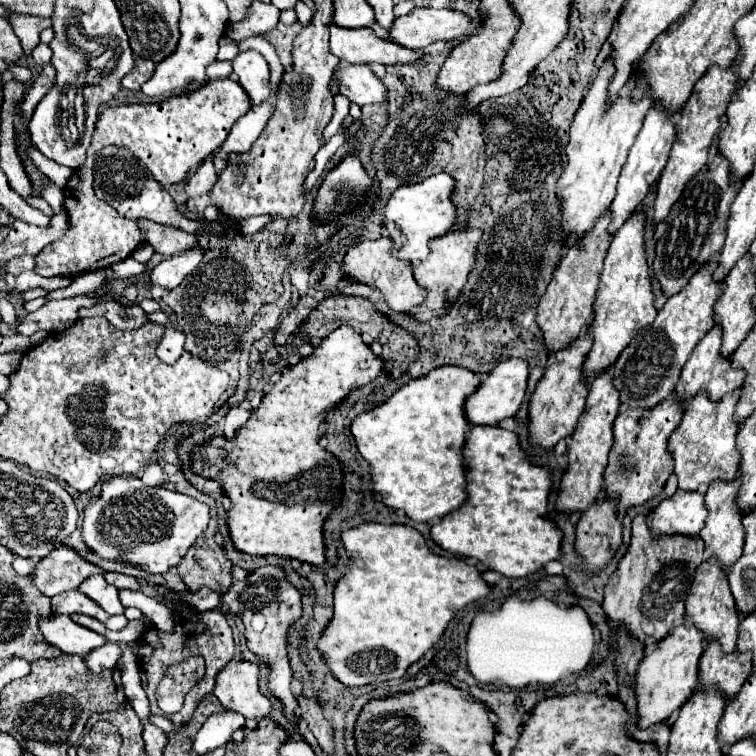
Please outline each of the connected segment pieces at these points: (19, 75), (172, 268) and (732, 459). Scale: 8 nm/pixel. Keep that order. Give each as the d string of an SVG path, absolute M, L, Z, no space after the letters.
M10 64L8 66L8 70L14 74L14 80L18 80L18 82L24 82L24 84L28 84L30 82L30 70L26 68L26 66L20 66L20 64Z
M198 240L190 250L162 260L152 270L150 286L162 286L162 288L168 288L168 290L176 288L198 266L198 262L202 260L202 254L204 252L202 252L200 240Z
M738 390L730 392L730 396L724 396L720 404L706 400L706 396L696 396L686 404L684 418L668 440L668 450L674 458L674 474L678 478L678 490L704 492L708 484L714 480L730 482L738 476L740 456L736 450L736 434L738 434L738 424L734 422L736 404L738 404Z

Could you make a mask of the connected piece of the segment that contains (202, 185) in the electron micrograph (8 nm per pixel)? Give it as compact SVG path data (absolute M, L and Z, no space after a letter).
M208 156L206 162L202 162L198 166L198 170L190 176L190 180L186 182L186 194L192 198L192 196L202 196L202 194L208 194L214 186L214 180L216 180L216 174L214 174L214 164L212 164L212 156Z

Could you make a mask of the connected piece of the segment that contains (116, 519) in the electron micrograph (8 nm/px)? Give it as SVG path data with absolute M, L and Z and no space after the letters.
M116 476L102 482L98 500L84 508L82 540L104 560L124 560L144 572L166 574L206 530L208 520L208 506L186 494L146 486L136 476Z

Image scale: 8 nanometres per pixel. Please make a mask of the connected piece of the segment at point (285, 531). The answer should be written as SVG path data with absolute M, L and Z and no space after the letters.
M340 326L322 338L320 344L314 342L314 350L308 358L302 358L298 364L290 366L290 370L282 372L280 382L264 394L260 406L252 410L248 422L236 430L232 438L218 436L192 448L192 472L212 480L218 476L222 492L232 502L232 508L228 510L228 532L238 552L250 556L296 558L312 566L324 564L322 524L328 512L340 504L342 472L338 460L318 446L318 426L324 422L328 408L334 408L352 390L372 382L380 374L382 360L372 354L370 346L362 342L360 334L352 326Z

